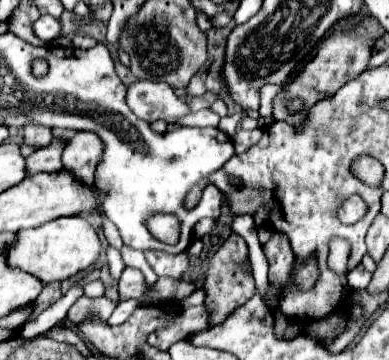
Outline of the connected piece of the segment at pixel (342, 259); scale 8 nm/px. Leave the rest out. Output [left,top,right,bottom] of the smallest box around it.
[328,237,350,276]

